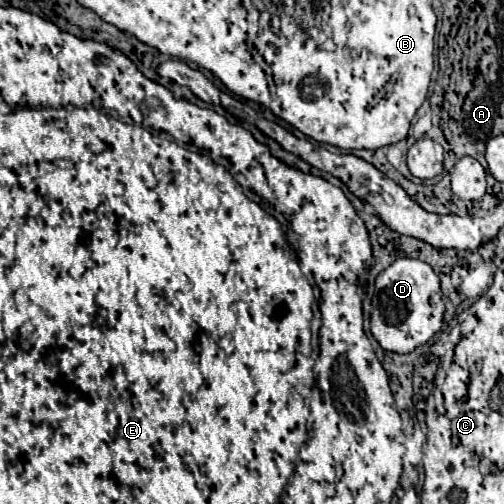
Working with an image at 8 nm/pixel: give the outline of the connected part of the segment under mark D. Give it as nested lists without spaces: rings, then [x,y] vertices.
[[[397,258],[375,280],[375,298],[371,314],[371,334],[379,340],[383,350],[409,354],[417,346],[429,342],[433,334],[443,326],[445,296],[439,284],[439,276],[427,262],[413,258]]]

